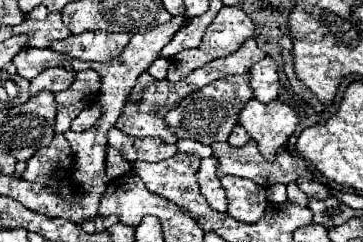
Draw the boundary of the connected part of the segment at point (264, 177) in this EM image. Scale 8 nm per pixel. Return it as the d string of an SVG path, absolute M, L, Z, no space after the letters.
M250 139L246 145L242 147L232 147L230 143L214 143L212 145L214 149L214 157L220 161L220 167L218 167L218 175L224 177L224 175L236 175L236 177L246 177L246 179L252 179L256 185L262 185L262 187L270 187L274 183L292 183L296 181L298 177L306 177L306 179L312 179L312 169L308 167L308 163L302 159L302 157L296 157L292 155L290 151L282 151L272 163L268 163L266 159L262 159L256 143Z

